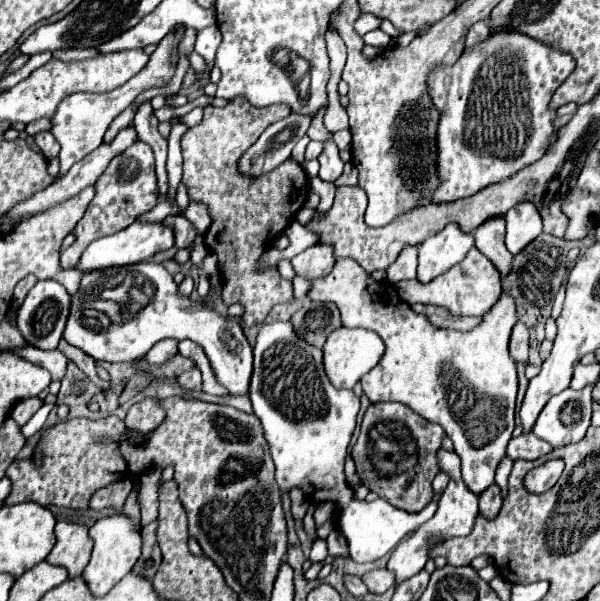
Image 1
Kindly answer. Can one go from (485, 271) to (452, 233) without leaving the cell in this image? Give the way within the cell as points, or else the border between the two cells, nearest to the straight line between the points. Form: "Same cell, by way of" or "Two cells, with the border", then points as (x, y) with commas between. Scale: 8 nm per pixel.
Two cells, with the border (423, 283), (429, 283), (432, 279), (442, 275), (442, 273), (447, 273), (454, 265), (460, 264), (466, 258), (470, 249), (473, 249), (475, 246)

